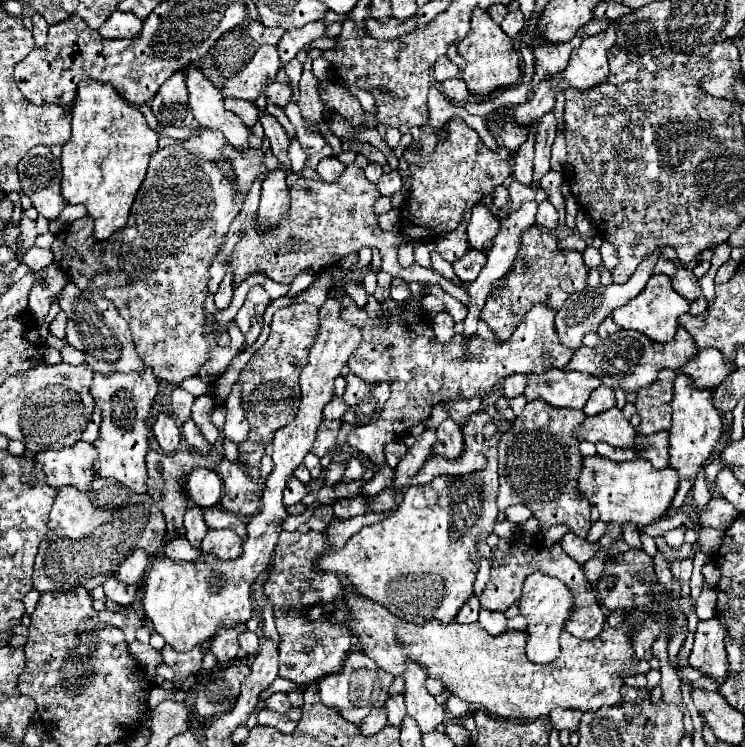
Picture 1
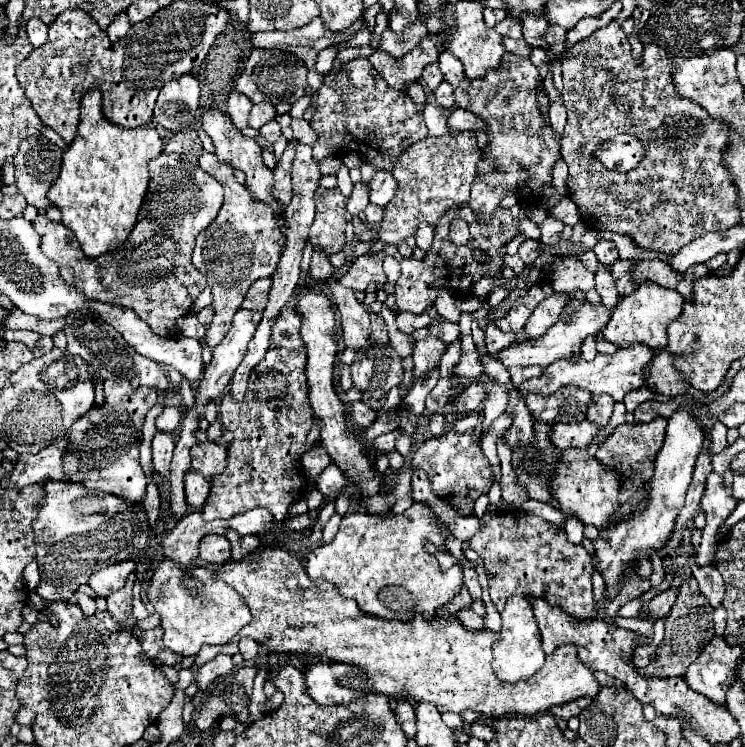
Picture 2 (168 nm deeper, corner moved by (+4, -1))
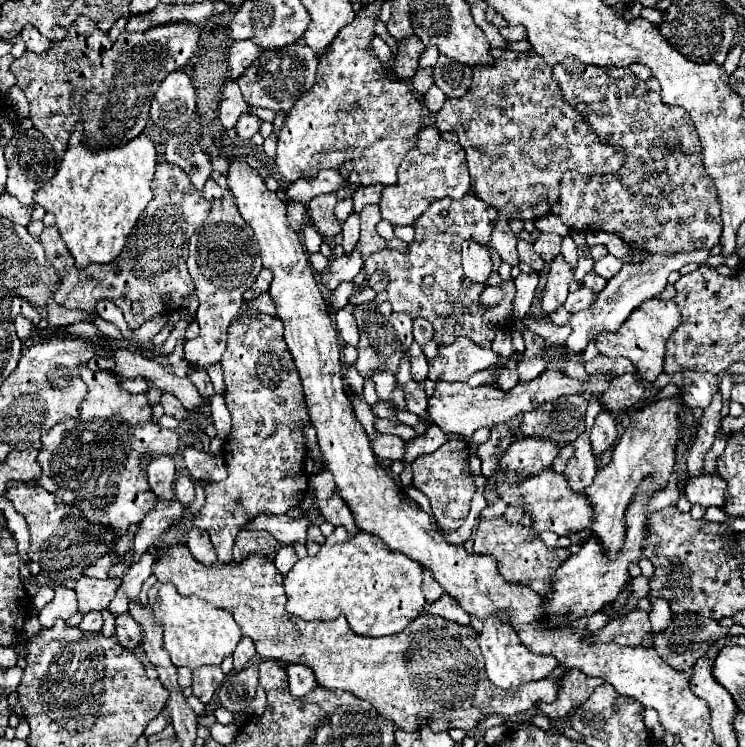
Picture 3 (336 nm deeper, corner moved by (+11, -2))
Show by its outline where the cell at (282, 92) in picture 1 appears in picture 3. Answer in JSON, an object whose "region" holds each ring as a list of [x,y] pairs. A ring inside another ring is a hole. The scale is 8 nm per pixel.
{"region":[[[243,113],[235,125],[235,131],[237,131],[237,137],[241,139],[251,139],[255,133],[259,133],[259,123],[261,119],[249,115],[249,113]]]}

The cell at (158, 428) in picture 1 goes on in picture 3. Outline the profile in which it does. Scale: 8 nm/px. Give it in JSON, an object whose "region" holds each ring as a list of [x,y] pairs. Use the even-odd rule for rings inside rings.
{"region":[[[161,455],[149,463],[149,487],[163,501],[173,501],[173,481],[175,481],[175,463],[171,457]]]}

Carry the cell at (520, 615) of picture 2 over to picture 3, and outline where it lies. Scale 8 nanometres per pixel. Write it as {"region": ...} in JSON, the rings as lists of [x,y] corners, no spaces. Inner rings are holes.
{"region":[[[491,617],[483,623],[483,629],[479,633],[479,647],[481,653],[485,657],[485,671],[487,677],[493,685],[501,687],[501,689],[513,689],[525,681],[537,681],[547,677],[551,671],[555,671],[559,665],[559,661],[555,657],[549,655],[537,655],[531,653],[517,637],[517,631],[503,619]]]}

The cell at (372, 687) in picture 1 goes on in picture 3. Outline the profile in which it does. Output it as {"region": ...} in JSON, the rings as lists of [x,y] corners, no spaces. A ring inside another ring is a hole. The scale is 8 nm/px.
{"region":[[[299,663],[289,665],[287,677],[289,677],[289,689],[291,689],[293,697],[303,697],[317,687],[315,675],[307,665],[299,665]]]}

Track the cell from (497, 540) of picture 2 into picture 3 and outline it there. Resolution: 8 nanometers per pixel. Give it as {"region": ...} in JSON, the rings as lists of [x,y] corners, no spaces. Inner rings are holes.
{"region":[[[525,515],[519,525],[509,525],[503,517],[495,521],[479,521],[477,535],[475,535],[475,553],[481,555],[493,555],[497,561],[497,571],[505,577],[509,583],[521,583],[531,587],[539,595],[549,593],[549,581],[551,573],[571,555],[569,549],[559,547],[547,547],[537,533],[531,531],[531,519]]]}

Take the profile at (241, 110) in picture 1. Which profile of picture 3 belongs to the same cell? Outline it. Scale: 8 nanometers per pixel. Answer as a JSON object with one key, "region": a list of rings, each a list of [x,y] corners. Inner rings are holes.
{"region":[[[229,81],[221,89],[221,103],[219,103],[219,121],[225,129],[233,129],[239,115],[249,109],[247,101],[243,99],[237,81]]]}

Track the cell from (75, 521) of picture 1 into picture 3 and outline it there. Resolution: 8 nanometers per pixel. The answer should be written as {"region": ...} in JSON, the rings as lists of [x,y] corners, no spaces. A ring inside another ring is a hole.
{"region":[[[7,481],[5,497],[13,503],[15,511],[21,513],[31,531],[29,559],[41,565],[41,575],[49,579],[77,579],[83,575],[87,565],[93,565],[99,557],[109,553],[115,543],[115,535],[101,525],[89,525],[77,515],[71,505],[57,505],[53,495],[43,487],[33,487],[23,481]]]}

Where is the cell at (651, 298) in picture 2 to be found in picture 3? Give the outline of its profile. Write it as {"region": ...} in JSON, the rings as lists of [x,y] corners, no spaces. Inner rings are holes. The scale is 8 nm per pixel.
{"region":[[[649,299],[649,301],[645,301],[645,305],[635,309],[633,315],[629,315],[625,325],[621,325],[621,329],[617,333],[601,333],[595,341],[595,345],[607,357],[629,359],[637,367],[639,375],[643,375],[643,379],[655,381],[663,373],[665,343],[667,343],[669,335],[677,329],[679,323],[681,323],[681,313],[679,313],[677,305],[673,305],[673,301]]]}

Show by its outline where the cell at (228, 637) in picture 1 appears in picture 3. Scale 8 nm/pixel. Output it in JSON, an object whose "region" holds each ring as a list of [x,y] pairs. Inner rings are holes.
{"region":[[[199,667],[193,669],[193,695],[199,697],[203,703],[209,703],[223,681],[221,667]]]}

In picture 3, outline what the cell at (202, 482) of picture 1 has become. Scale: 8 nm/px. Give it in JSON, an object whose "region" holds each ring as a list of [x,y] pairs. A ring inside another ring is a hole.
{"region":[[[185,475],[177,477],[173,489],[175,489],[175,497],[177,497],[179,503],[183,503],[183,505],[193,503],[193,497],[195,497],[195,485],[193,485],[193,479],[191,479],[191,477],[185,477]]]}

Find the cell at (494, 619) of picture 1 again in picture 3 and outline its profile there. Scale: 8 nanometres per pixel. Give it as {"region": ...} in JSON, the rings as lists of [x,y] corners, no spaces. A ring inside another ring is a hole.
{"region":[[[443,593],[443,597],[439,597],[433,603],[427,603],[425,611],[431,615],[439,615],[443,619],[455,621],[459,625],[469,625],[469,613],[465,613],[461,609],[461,605],[457,605],[457,601],[453,597],[449,597],[447,593]]]}

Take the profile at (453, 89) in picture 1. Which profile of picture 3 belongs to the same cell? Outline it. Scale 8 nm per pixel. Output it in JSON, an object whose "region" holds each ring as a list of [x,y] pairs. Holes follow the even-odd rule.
{"region":[[[433,85],[433,87],[423,95],[423,101],[425,101],[425,107],[427,107],[431,113],[437,113],[437,111],[441,109],[443,101],[445,101],[445,93],[443,93],[437,85]]]}

